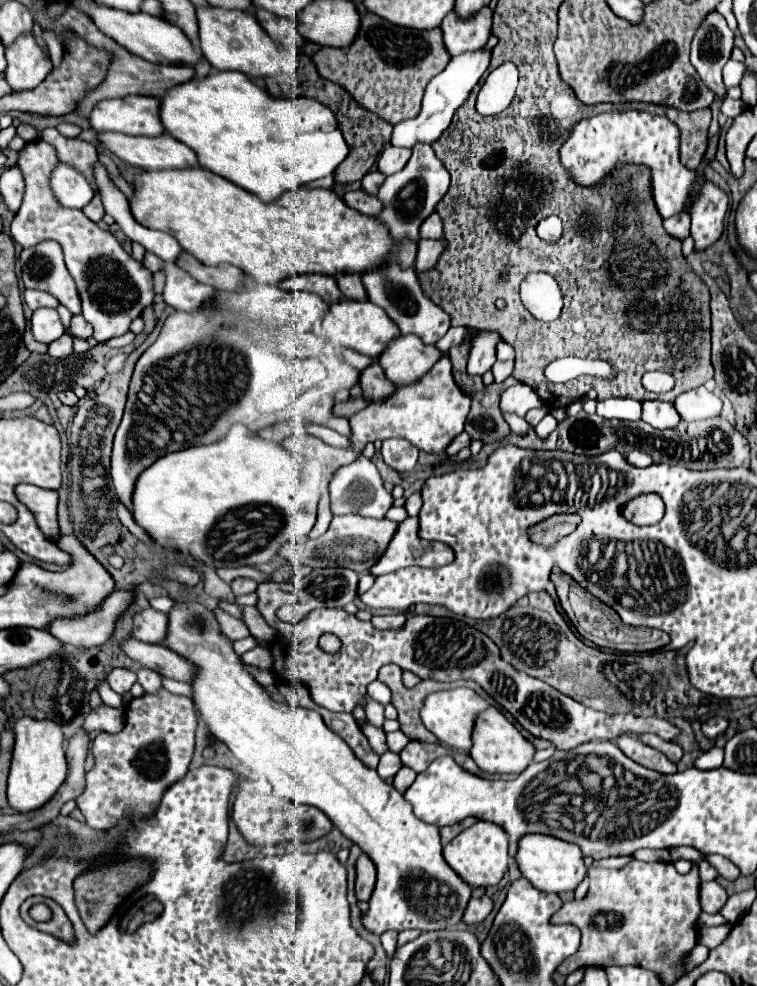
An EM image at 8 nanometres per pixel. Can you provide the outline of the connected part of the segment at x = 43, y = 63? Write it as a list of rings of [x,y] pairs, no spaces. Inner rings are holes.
[[[31,32],[19,36],[15,44],[7,48],[7,62],[5,80],[13,92],[37,88],[51,72],[51,60],[41,52]]]

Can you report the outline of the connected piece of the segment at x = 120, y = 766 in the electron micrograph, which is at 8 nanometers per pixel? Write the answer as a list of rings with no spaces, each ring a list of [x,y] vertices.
[[[165,688],[157,694],[143,694],[127,706],[127,720],[121,732],[101,732],[93,740],[91,752],[95,764],[87,772],[85,792],[77,798],[87,826],[93,830],[109,830],[123,818],[147,820],[155,814],[161,796],[187,774],[193,756],[197,714],[191,702],[191,698],[175,696]]]

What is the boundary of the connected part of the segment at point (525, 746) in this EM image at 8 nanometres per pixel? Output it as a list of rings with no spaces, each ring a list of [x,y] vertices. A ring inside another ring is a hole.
[[[489,706],[475,720],[471,758],[475,760],[475,764],[483,772],[489,772],[489,774],[521,774],[531,764],[533,754],[535,754],[535,746],[497,708]]]

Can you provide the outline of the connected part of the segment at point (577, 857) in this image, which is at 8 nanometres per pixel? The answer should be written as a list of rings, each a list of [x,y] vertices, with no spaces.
[[[527,834],[527,836],[523,836],[523,840],[519,840],[515,862],[521,870],[521,874],[535,888],[545,890],[545,892],[555,892],[555,894],[575,890],[577,884],[587,874],[581,848],[577,844],[571,844],[571,842],[565,842],[565,840],[559,840],[555,836],[547,836],[547,834]]]

